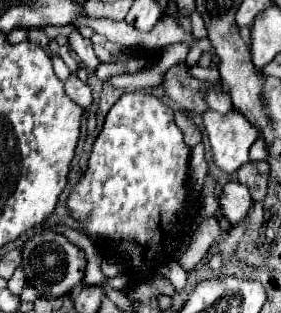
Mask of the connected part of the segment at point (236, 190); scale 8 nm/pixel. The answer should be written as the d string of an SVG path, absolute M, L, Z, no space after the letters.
M229 181L223 187L223 193L219 199L221 199L221 211L231 225L237 225L239 221L243 221L247 211L253 205L253 199L249 195L249 187L239 181Z

